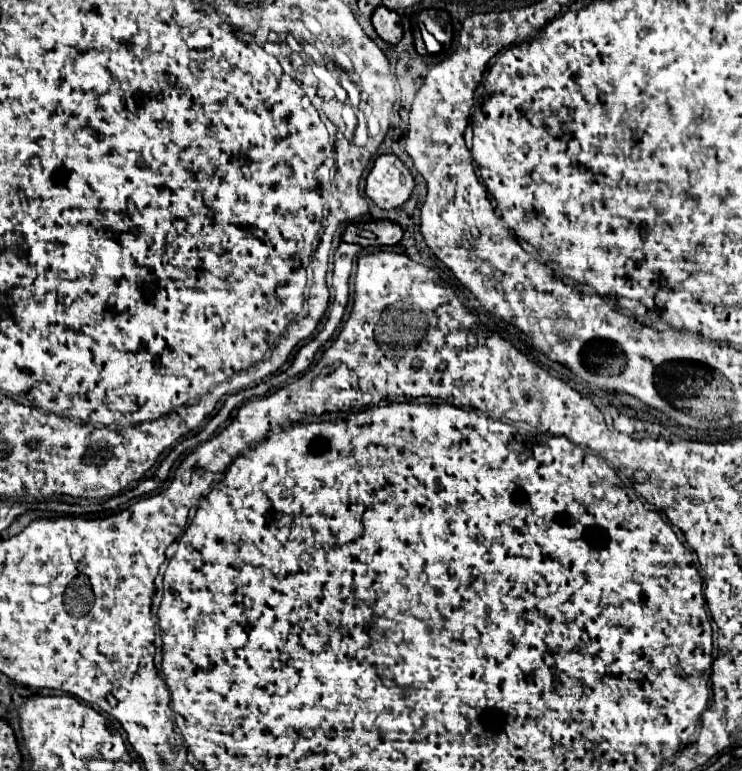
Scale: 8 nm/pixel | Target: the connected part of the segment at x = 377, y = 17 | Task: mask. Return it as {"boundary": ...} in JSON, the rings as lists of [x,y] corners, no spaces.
{"boundary":[[[378,6],[372,14],[372,26],[376,34],[386,40],[388,44],[398,44],[402,38],[402,26],[400,16],[394,10],[388,10],[386,6]]]}

